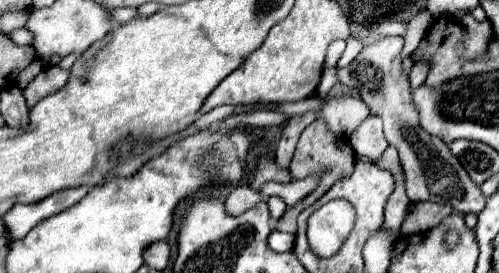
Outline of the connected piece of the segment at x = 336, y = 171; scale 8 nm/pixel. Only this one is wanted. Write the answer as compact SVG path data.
M322 118L314 120L314 122L302 132L302 136L300 136L300 140L298 140L298 146L296 146L294 158L292 158L292 162L290 162L289 171L292 172L294 180L306 178L306 176L310 176L312 172L318 172L318 170L322 170L322 168L328 168L328 172L322 176L318 188L316 188L312 194L308 194L308 196L306 196L304 200L300 200L296 206L292 206L292 208L288 208L288 210L284 212L284 216L278 220L276 229L278 231L295 234L297 232L297 217L298 214L302 212L302 208L314 204L322 194L326 194L326 190L328 190L336 180L350 176L354 171L354 167L355 158L353 149L350 148L346 142L342 142L338 136L334 136L334 134L326 128L326 122L324 122Z

